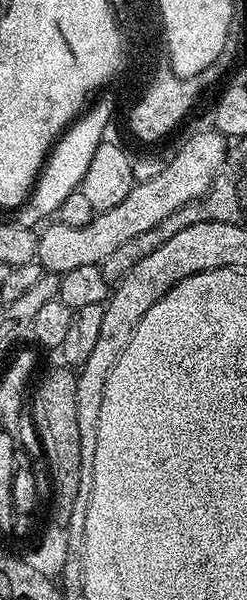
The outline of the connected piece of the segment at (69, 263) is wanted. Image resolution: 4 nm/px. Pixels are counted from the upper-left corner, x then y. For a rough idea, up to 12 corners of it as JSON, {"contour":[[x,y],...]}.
{"contour":[[194,134],[92,224],[38,234],[36,262],[63,275],[203,198],[228,139]]}

